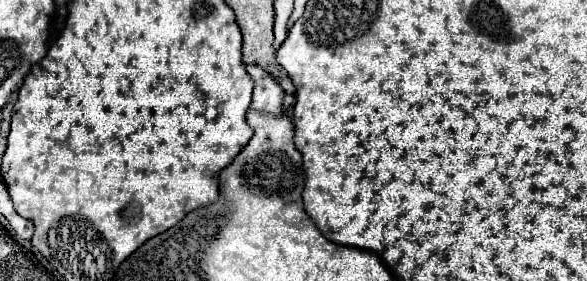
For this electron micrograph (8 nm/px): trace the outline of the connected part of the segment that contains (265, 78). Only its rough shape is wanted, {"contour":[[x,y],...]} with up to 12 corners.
{"contour":[[246,64],[254,80],[250,108],[284,114],[284,90],[256,64]]}

